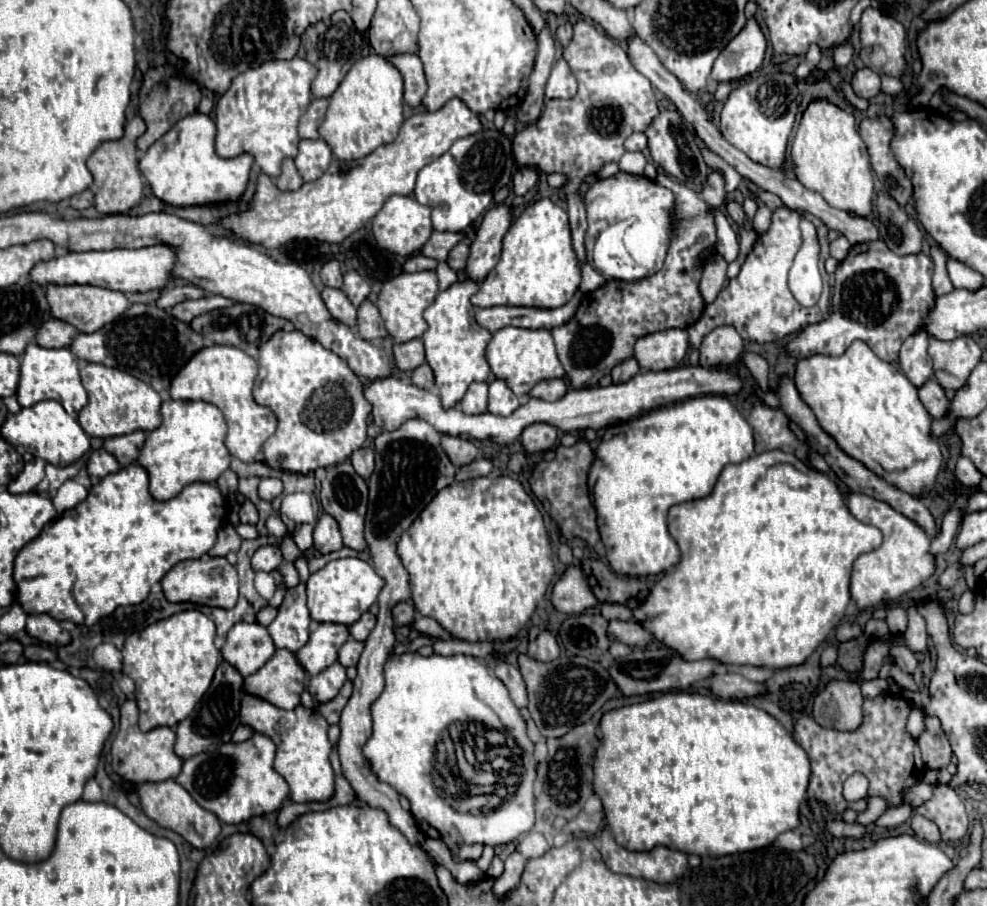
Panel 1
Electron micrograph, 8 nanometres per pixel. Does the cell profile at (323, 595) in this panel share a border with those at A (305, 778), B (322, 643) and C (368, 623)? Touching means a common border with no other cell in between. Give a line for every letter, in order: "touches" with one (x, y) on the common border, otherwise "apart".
A: apart
B: touches (333, 622)
C: touches (359, 618)

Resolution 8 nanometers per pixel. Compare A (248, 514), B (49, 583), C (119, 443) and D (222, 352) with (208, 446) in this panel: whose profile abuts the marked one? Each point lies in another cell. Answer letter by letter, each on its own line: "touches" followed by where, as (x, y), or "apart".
A: apart
B: touches (173, 496)
C: touches (142, 446)
D: touches (216, 406)

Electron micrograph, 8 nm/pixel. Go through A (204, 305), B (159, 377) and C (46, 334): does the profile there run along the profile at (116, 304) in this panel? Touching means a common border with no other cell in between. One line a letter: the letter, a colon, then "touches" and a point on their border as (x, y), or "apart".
A: apart
B: touches (106, 324)
C: touches (67, 322)

